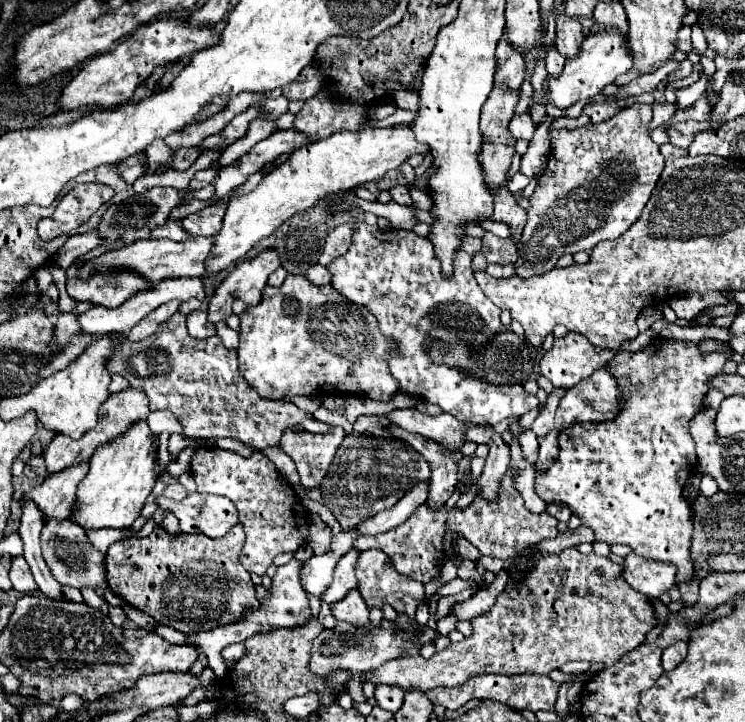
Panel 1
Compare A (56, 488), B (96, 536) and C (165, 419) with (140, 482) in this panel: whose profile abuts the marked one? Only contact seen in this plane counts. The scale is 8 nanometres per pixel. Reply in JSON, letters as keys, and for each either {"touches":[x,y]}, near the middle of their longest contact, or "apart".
{"A":{"touches":[77,486]},"B":{"touches":[108,526]},"C":{"touches":[150,428]}}

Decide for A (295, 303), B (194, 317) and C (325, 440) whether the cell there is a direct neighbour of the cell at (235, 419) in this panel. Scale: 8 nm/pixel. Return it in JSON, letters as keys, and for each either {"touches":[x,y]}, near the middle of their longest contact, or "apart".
{"A":{"touches":[248,384]},"B":{"touches":[190,334]},"C":{"touches":[316,432]}}

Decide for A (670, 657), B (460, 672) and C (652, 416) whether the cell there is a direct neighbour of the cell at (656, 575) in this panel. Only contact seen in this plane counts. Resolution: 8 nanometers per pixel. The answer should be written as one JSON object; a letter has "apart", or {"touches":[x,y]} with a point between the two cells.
{"A":"apart","B":{"touches":[631,586]},"C":{"touches":[659,561]}}

